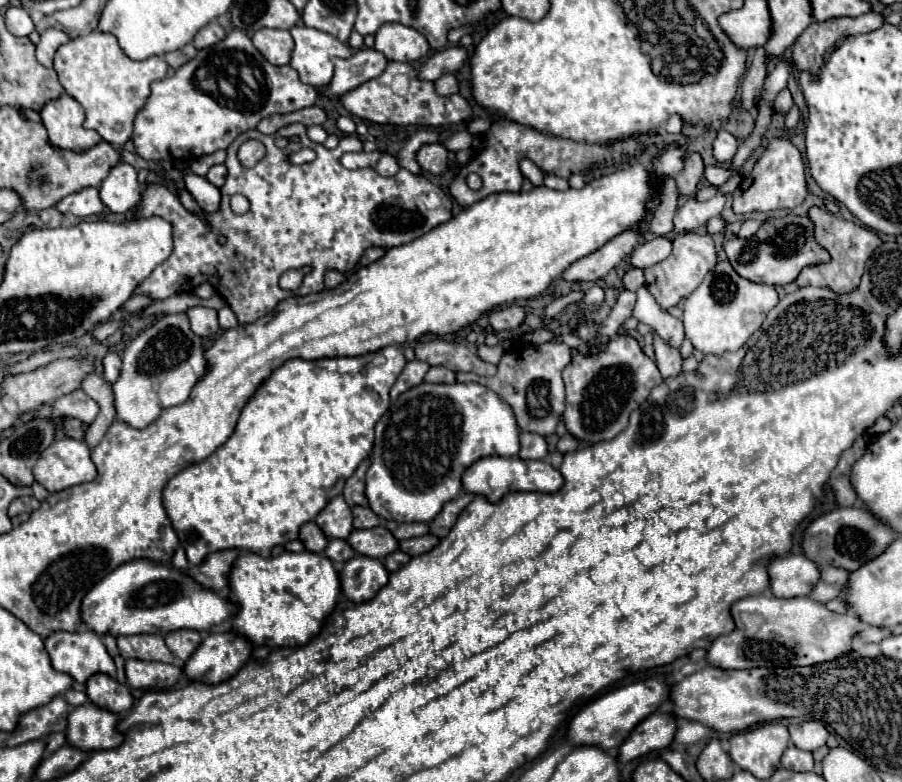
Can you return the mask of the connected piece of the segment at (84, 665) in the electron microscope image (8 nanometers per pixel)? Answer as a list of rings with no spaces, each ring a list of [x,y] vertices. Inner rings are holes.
[[[91,630],[53,632],[45,638],[45,650],[53,668],[69,674],[79,684],[99,672],[115,678],[113,658],[107,654],[101,636]]]

